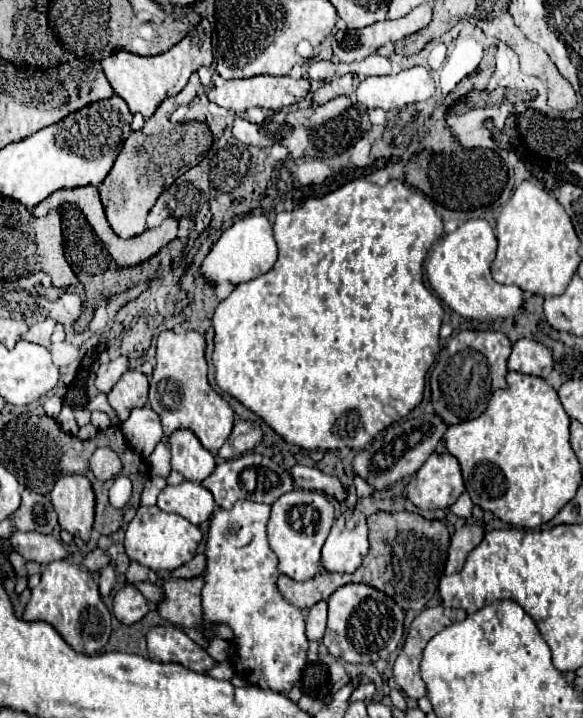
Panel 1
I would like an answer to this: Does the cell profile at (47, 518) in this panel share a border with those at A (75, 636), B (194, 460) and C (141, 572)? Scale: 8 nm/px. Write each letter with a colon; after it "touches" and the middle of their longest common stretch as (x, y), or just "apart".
A: apart
B: apart
C: apart

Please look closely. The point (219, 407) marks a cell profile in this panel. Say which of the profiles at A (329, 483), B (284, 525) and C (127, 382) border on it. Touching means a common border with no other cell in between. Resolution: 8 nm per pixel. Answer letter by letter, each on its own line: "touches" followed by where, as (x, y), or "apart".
A: apart
B: apart
C: touches (148, 391)

